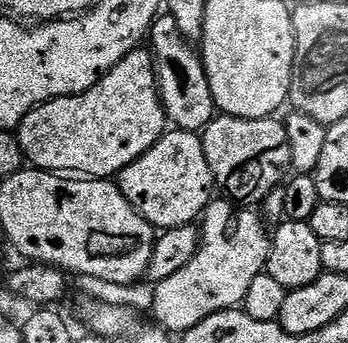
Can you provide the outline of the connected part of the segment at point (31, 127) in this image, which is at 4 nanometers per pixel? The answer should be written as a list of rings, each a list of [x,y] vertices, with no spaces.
[[[137,49],[126,53],[86,93],[35,107],[20,123],[18,138],[25,160],[37,171],[78,179],[112,179],[150,150],[165,130],[151,50]]]

